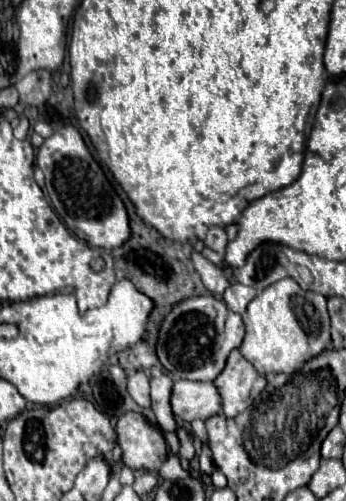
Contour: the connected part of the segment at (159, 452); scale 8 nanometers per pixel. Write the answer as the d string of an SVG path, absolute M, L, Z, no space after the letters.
M127 412L119 418L117 440L123 450L125 466L133 470L159 470L167 458L167 446L163 432L149 424L141 414Z

